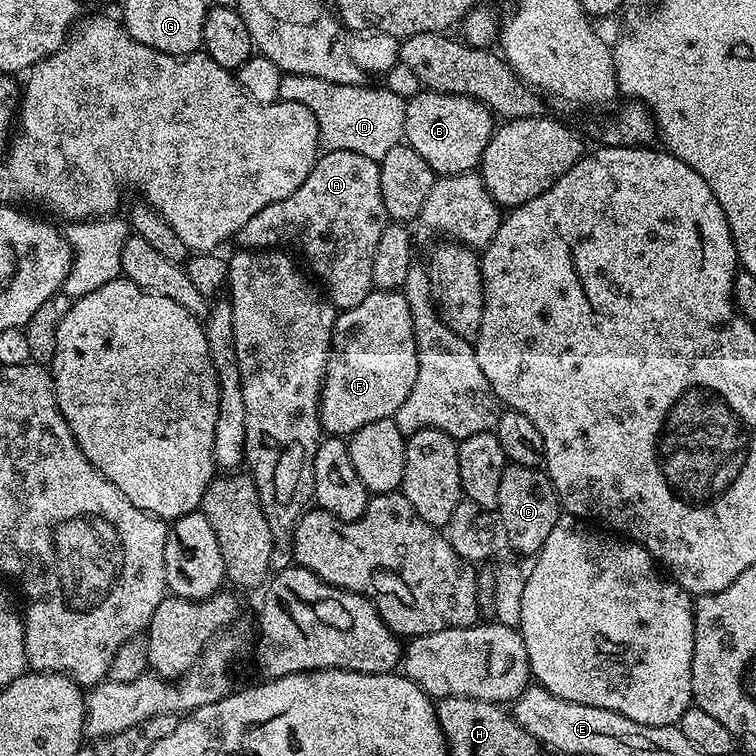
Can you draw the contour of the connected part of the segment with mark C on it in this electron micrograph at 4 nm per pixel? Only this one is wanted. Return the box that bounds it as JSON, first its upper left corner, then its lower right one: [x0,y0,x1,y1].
[496,463,562,558]

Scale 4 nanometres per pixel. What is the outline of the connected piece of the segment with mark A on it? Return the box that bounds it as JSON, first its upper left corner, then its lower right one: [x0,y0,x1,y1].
[238,149,389,310]

